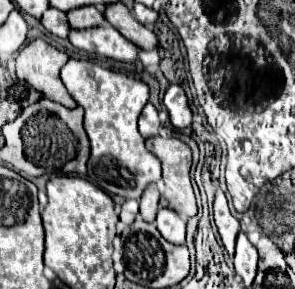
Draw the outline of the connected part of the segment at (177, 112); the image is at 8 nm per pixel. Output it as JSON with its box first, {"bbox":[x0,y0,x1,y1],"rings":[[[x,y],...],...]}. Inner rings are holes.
{"bbox":[163,85,193,129],"rings":[[[169,85],[169,89],[166,90],[163,97],[163,104],[167,107],[167,111],[169,111],[169,119],[171,119],[173,127],[177,127],[177,129],[191,127],[193,111],[189,107],[187,95],[185,95],[181,85]]]}

